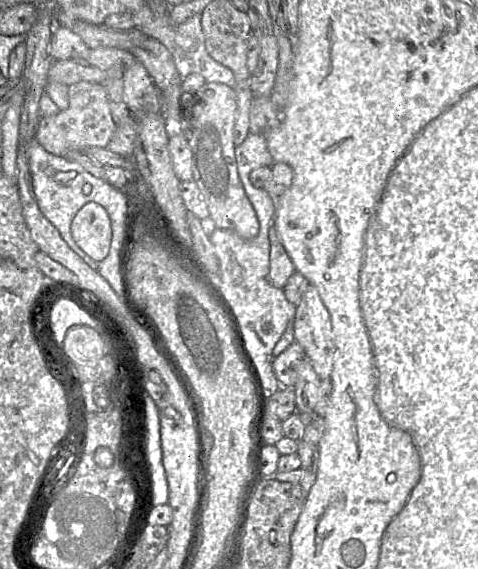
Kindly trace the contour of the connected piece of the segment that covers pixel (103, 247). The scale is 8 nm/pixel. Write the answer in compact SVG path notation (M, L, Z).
M86 203L71 224L75 243L94 261L101 262L109 253L112 231L106 210L98 203Z

